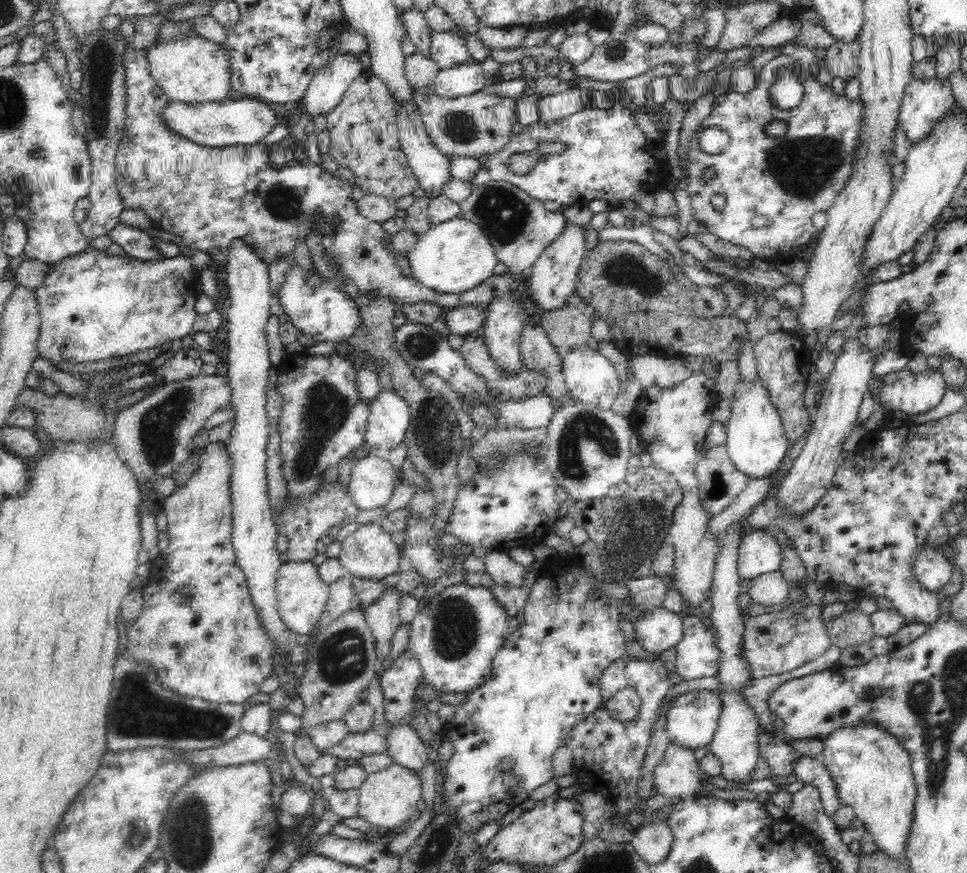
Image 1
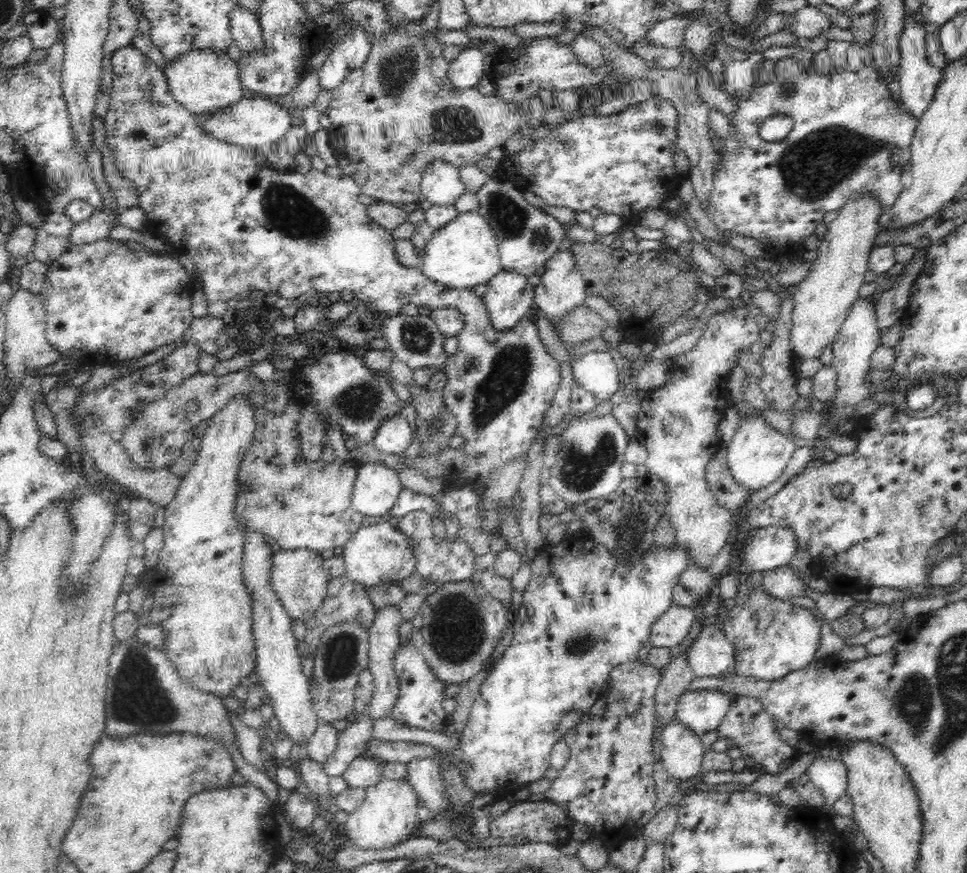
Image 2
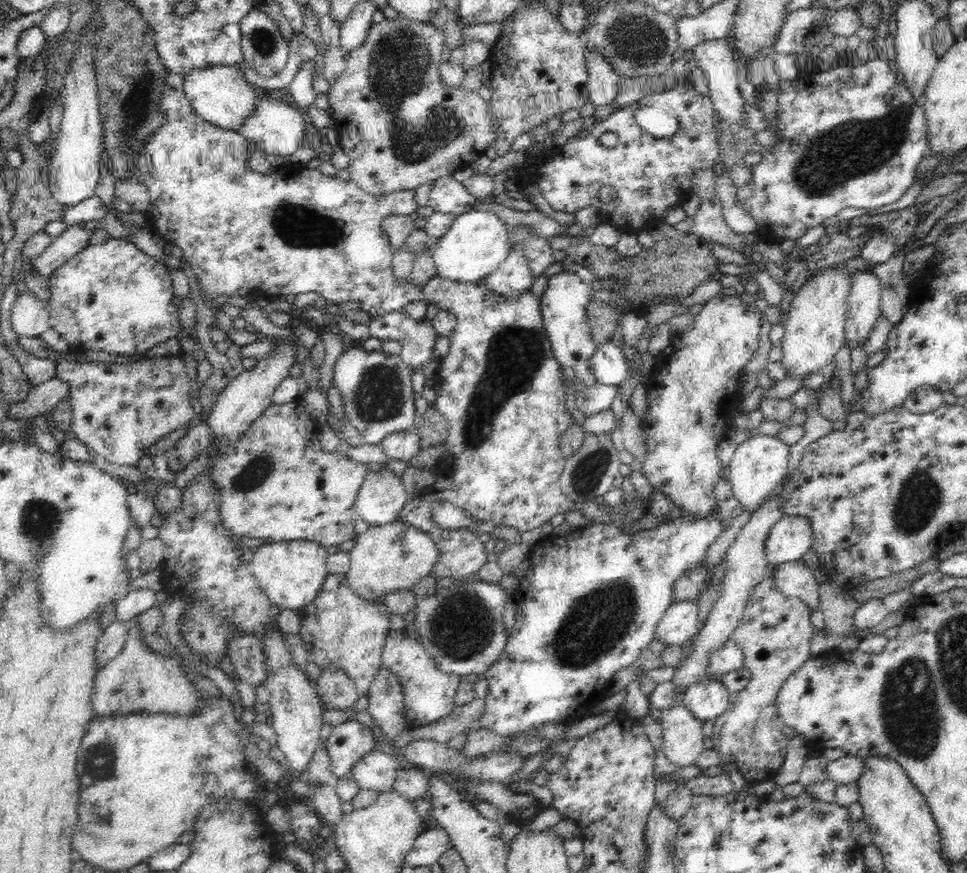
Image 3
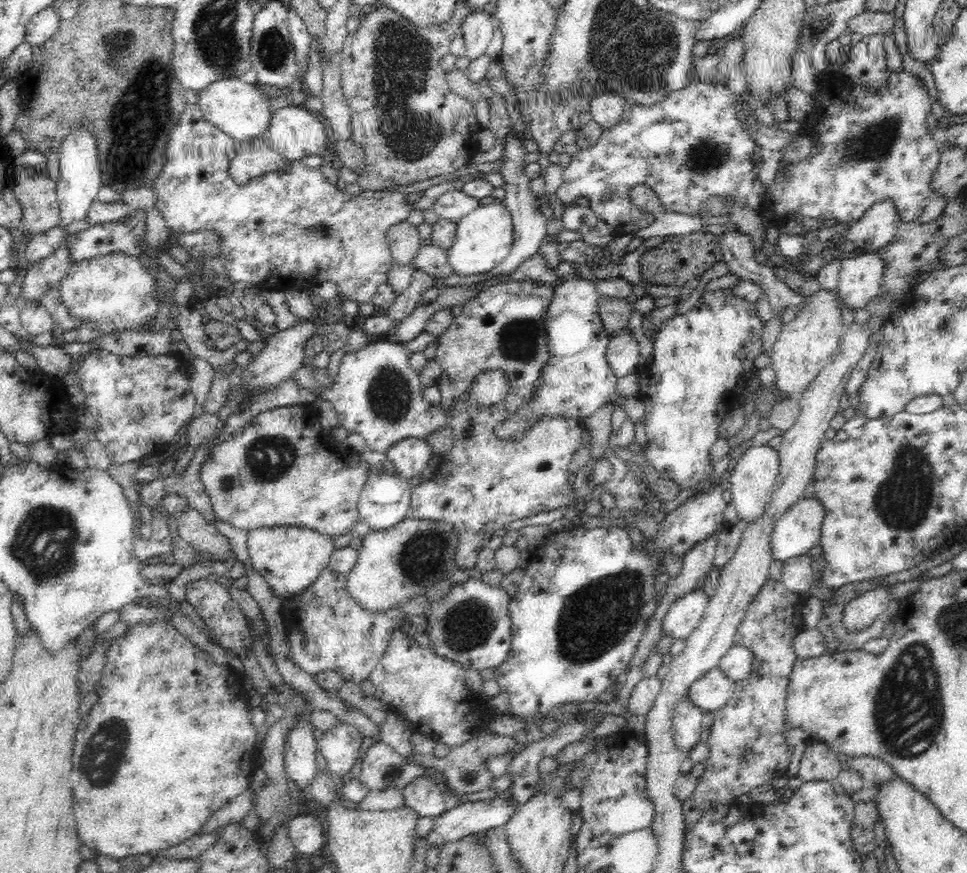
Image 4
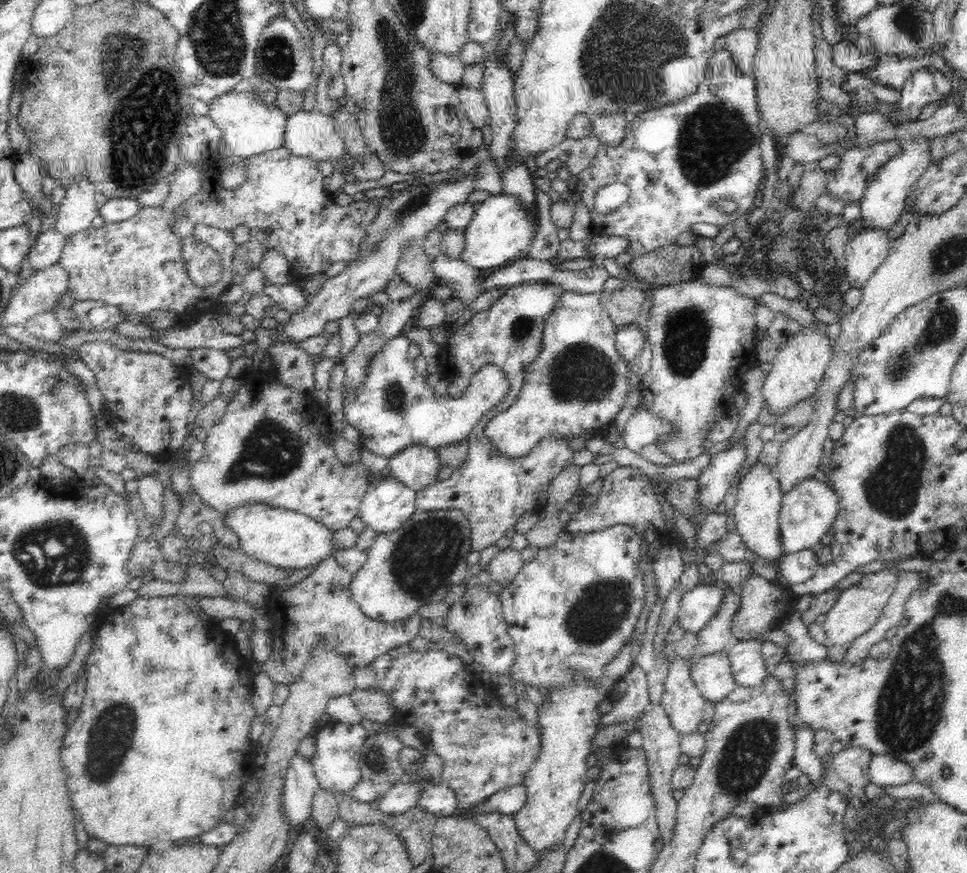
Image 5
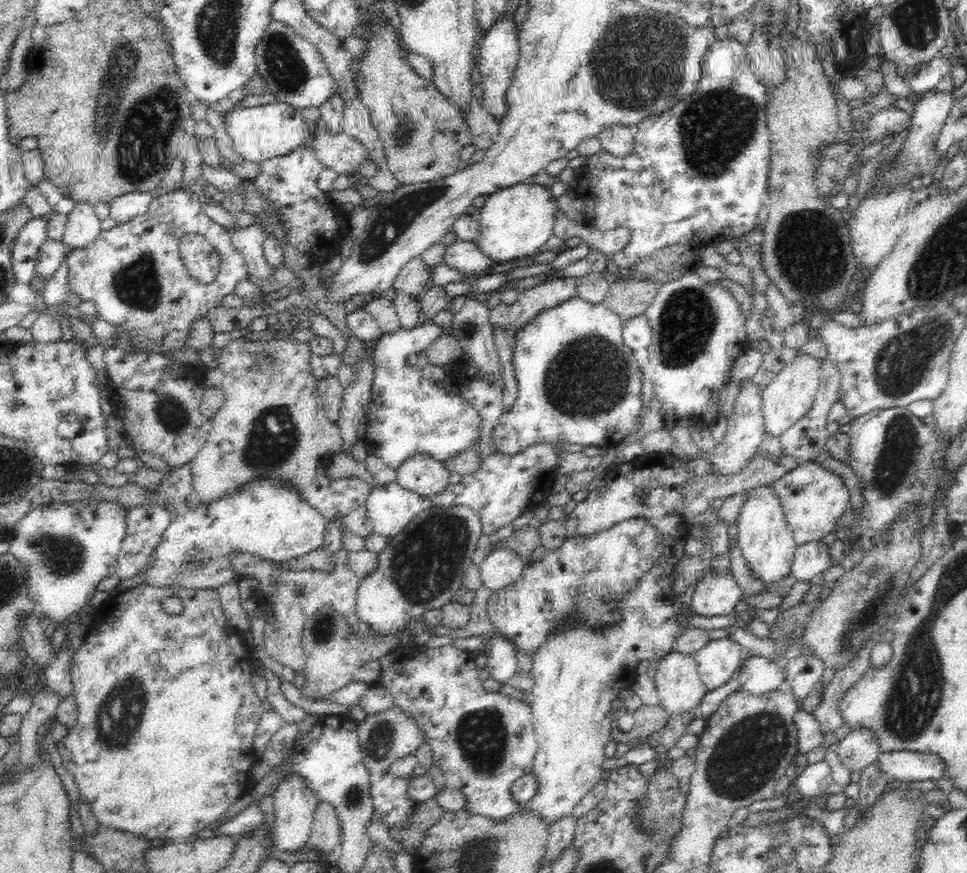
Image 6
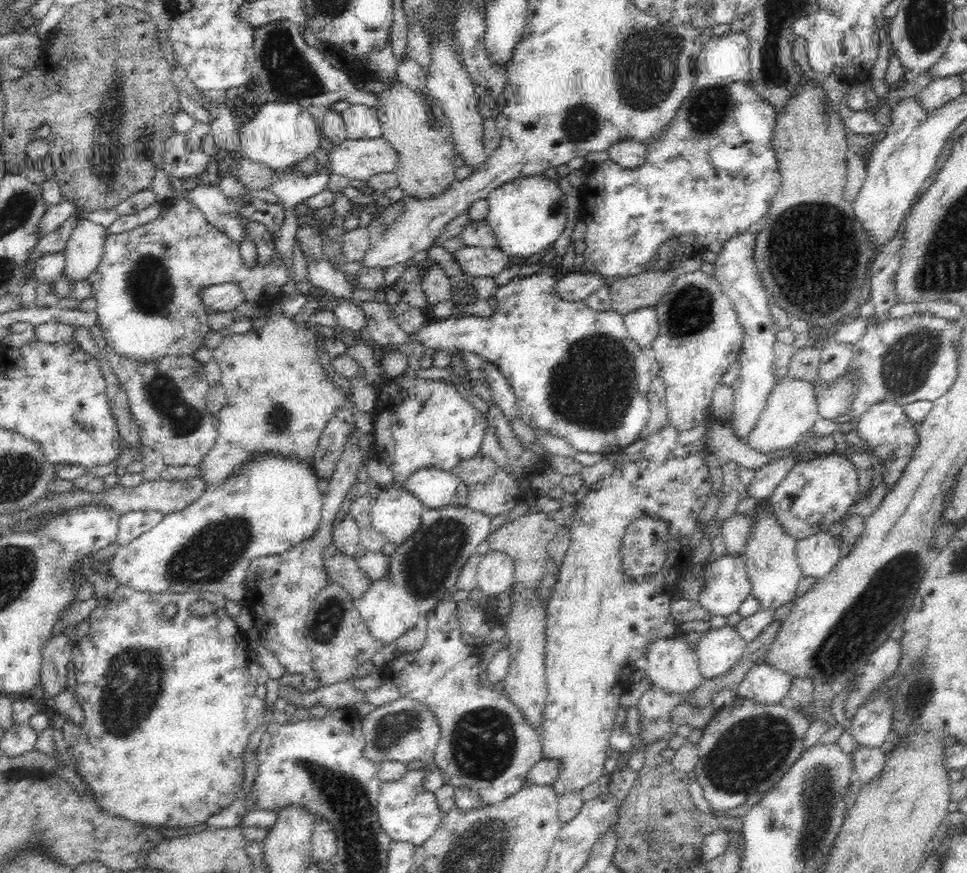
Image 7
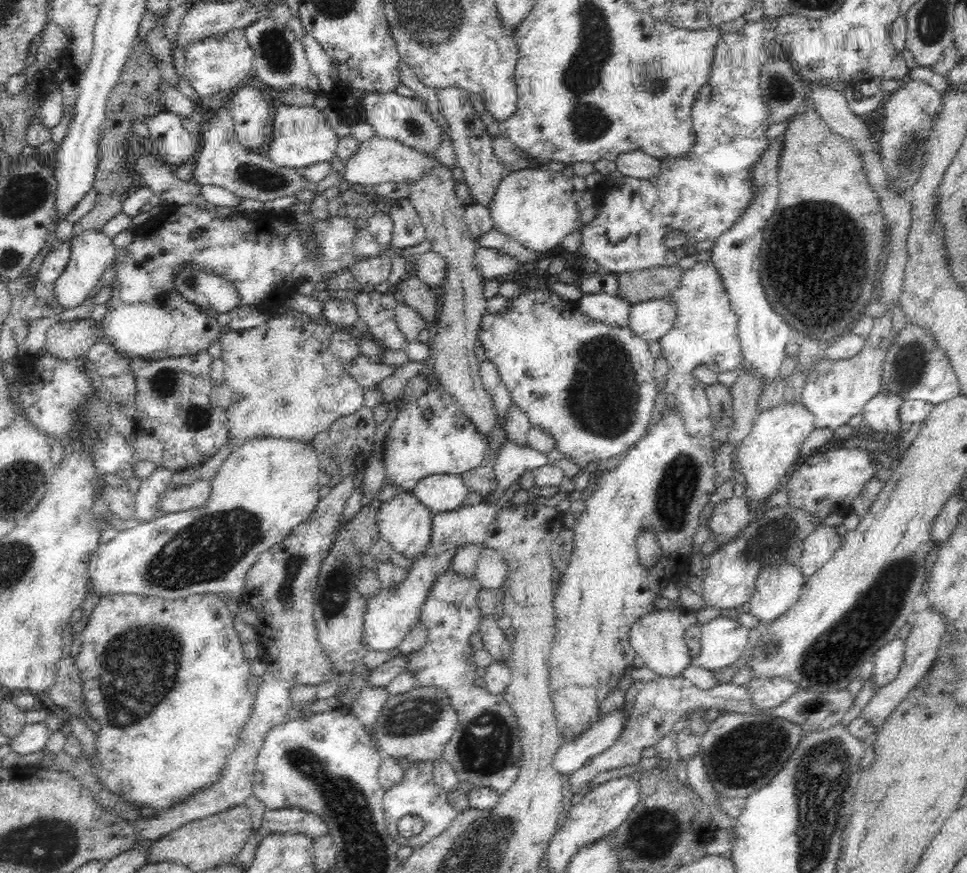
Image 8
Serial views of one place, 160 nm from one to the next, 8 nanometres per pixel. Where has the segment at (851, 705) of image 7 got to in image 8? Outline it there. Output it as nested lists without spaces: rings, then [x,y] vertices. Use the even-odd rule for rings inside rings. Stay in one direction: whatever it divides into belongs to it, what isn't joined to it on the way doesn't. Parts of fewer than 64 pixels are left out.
[[[900,638],[890,640],[875,652],[872,658],[874,671],[871,680],[877,689],[897,678],[904,663],[904,654],[905,641]]]

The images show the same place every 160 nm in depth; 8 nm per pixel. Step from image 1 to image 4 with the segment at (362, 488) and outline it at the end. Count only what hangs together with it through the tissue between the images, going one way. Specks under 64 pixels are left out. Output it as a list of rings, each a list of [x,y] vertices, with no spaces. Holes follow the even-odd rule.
[[[380,474],[380,476],[370,476],[366,478],[362,492],[359,496],[358,512],[360,520],[370,526],[371,531],[388,530],[396,526],[409,516],[411,486],[406,480],[400,480],[392,474]]]

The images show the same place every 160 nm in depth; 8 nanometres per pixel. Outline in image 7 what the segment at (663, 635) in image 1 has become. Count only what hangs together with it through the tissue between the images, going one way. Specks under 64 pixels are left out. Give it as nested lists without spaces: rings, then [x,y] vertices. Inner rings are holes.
[[[726,553],[699,570],[703,587],[699,604],[710,614],[729,617],[750,594],[748,567],[743,554]]]

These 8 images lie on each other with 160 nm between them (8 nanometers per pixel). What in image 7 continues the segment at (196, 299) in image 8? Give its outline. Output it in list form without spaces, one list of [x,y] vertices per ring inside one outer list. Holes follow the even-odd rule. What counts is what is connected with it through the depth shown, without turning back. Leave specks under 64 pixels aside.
[[[234,283],[204,287],[199,295],[201,303],[205,304],[208,313],[230,312],[246,300],[243,290]]]

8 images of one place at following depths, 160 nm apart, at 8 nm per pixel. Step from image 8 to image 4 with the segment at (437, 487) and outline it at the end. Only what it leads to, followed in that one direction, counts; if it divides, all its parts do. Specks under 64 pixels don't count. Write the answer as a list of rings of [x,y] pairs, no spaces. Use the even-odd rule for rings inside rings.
[[[412,437],[396,442],[386,450],[386,454],[396,472],[406,481],[420,476],[434,456],[426,439]]]

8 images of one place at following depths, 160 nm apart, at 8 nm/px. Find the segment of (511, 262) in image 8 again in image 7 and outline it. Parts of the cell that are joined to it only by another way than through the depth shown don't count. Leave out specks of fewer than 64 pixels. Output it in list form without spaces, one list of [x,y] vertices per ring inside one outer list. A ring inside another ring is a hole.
[[[464,246],[454,252],[454,258],[460,269],[470,278],[495,277],[512,262],[498,246]]]

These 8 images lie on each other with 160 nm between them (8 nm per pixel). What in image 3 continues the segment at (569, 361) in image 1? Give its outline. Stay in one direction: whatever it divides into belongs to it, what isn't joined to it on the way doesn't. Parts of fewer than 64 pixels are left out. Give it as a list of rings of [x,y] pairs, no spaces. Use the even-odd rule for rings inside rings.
[[[612,341],[598,345],[590,358],[590,369],[596,377],[596,384],[616,386],[629,376],[628,360],[624,349]]]

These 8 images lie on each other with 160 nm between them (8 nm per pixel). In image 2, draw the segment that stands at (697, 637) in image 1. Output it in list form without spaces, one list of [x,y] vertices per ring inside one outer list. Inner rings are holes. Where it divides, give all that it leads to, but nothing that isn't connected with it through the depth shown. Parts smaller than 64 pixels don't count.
[[[707,622],[702,626],[702,631],[698,634],[698,638],[690,646],[686,657],[688,657],[688,663],[698,678],[725,676],[727,673],[732,673],[736,669],[734,651],[734,644],[726,639],[723,630],[716,629],[711,623]]]

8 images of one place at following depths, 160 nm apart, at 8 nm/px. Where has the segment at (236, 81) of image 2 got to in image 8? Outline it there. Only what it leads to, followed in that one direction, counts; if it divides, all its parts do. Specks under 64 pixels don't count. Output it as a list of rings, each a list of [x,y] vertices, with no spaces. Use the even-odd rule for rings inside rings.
[[[280,105],[274,116],[273,139],[267,154],[277,166],[300,169],[330,162],[336,155],[338,136],[324,117],[324,112],[312,106]]]

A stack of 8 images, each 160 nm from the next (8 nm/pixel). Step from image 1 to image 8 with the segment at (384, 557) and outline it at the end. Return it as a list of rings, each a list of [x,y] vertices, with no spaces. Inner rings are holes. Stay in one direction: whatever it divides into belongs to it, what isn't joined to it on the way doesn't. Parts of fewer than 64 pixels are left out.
[[[514,482],[503,491],[502,496],[495,503],[462,505],[452,511],[433,514],[430,546],[422,556],[414,560],[412,567],[407,570],[406,580],[402,580],[396,588],[380,589],[378,594],[374,594],[374,597],[367,600],[363,641],[368,645],[369,650],[390,652],[399,649],[408,632],[419,622],[422,605],[426,602],[428,591],[435,583],[436,577],[450,569],[456,549],[466,543],[482,544],[491,522],[496,519],[498,509],[506,505],[519,489],[519,483]]]

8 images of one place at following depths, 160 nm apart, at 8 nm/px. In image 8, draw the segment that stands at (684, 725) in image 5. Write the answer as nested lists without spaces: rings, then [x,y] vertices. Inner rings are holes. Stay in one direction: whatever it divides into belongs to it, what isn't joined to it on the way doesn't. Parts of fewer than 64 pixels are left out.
[[[678,607],[674,610],[656,609],[644,618],[638,618],[630,630],[631,649],[643,658],[645,667],[660,677],[682,677],[682,672],[694,664],[690,651],[686,647],[684,636],[690,626],[698,623],[696,614]]]

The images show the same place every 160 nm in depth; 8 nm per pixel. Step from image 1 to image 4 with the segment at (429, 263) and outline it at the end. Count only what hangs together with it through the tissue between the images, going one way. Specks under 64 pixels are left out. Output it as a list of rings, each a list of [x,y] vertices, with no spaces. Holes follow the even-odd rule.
[[[503,202],[478,206],[470,214],[460,218],[457,224],[456,238],[448,253],[449,266],[460,276],[487,274],[496,265],[508,257],[514,242],[512,215]]]

